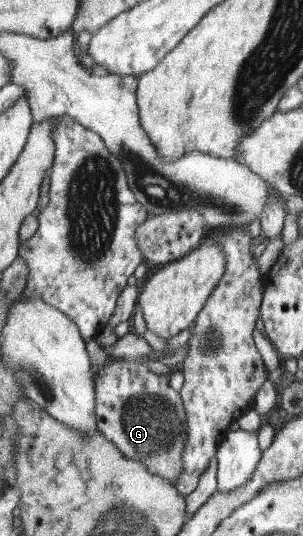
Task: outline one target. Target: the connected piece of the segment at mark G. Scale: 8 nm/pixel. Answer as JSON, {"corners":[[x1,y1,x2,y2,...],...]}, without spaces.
{"corners":[[112,358,99,372,96,372,96,367,94,367,94,374,96,376,96,415,98,430,100,430,109,440,112,440,112,443,115,443,126,457,145,463,152,474,164,476,174,485,177,485,177,479,180,477,181,471,183,470,183,453,185,452,185,447,188,441,187,411,182,396,180,396,180,392,171,387,170,376,152,373,150,367,147,365,147,360,137,363,135,360,117,360,116,358]]}

